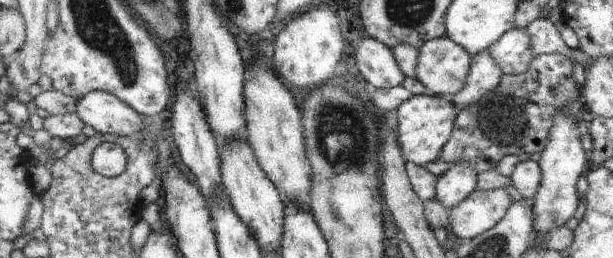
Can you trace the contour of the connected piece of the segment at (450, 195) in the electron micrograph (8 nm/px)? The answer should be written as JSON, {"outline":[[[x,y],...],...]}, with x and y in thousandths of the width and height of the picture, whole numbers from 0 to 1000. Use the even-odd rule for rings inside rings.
{"outline":[[[757,624],[741,632],[736,651],[713,694],[713,771],[734,814],[747,802],[760,764],[777,740],[780,671]]]}

